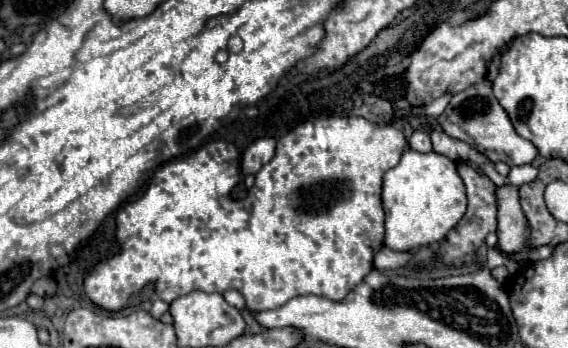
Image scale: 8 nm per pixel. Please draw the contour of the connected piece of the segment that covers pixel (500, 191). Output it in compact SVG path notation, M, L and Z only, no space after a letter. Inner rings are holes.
M504 184L494 190L498 202L498 246L500 250L526 250L524 246L524 214L520 214L518 186Z

